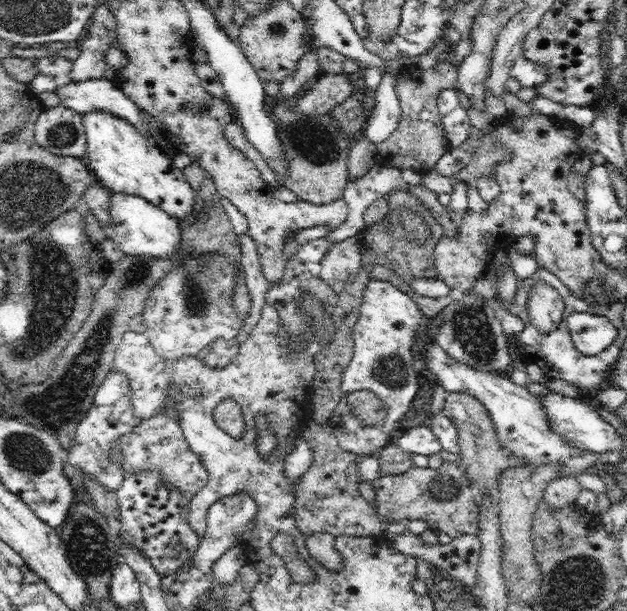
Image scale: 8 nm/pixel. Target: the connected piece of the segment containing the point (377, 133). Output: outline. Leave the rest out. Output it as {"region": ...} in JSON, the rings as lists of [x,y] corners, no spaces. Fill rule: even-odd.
{"region":[[[388,73],[382,77],[375,92],[375,107],[368,113],[364,134],[376,146],[397,130],[401,120],[401,106],[395,91],[395,79]]]}

